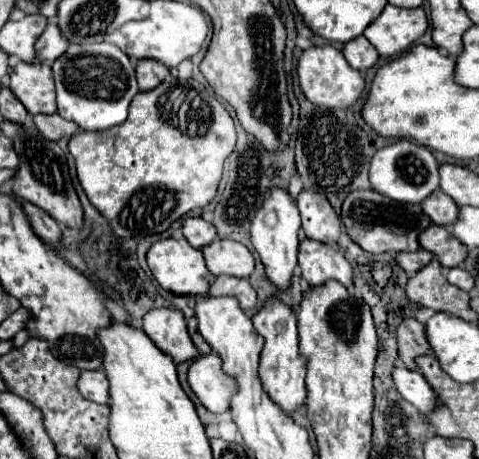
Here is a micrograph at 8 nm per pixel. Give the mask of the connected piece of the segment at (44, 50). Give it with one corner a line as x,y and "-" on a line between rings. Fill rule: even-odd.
49,21
47,29
43,31
43,35
37,41
37,59
53,63
61,53
67,51
67,47
69,47
69,39
65,39
65,35
61,35
61,31
57,31
55,21

